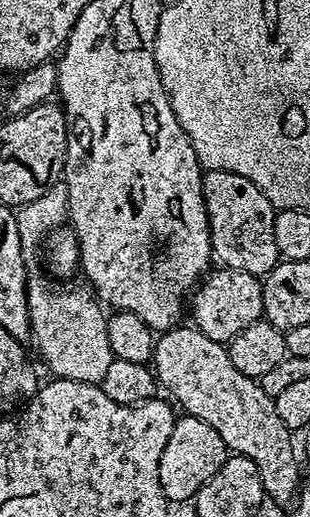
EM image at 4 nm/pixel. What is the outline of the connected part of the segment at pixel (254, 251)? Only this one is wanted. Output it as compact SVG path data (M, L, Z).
M206 169L202 174L202 194L210 228L210 251L216 258L217 264L227 269L251 273L256 278L271 273L280 260L274 230L276 206L264 195L264 191L260 191L260 187L252 183L252 179L244 179L244 175L236 175L236 171Z

